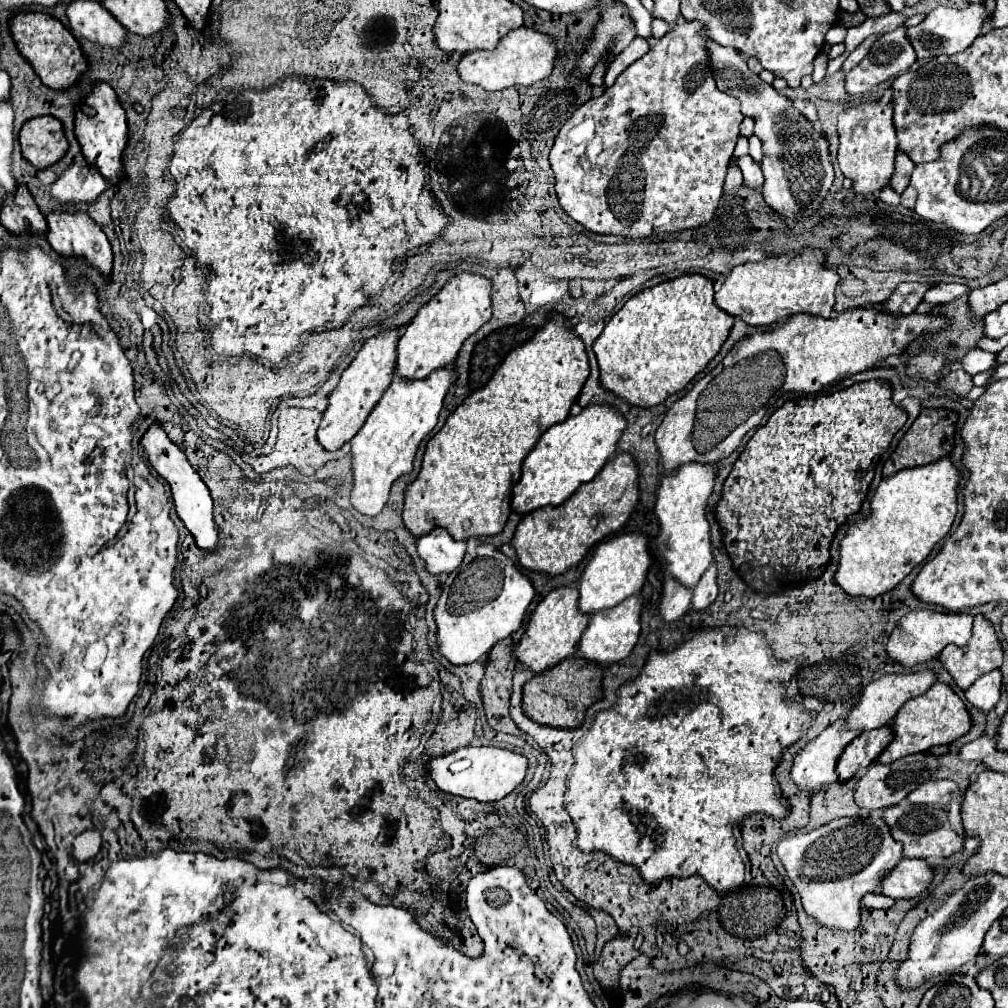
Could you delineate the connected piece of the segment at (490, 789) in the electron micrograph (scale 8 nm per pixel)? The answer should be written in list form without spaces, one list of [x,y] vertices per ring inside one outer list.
[[[462,747],[454,753],[432,759],[428,763],[428,771],[436,785],[446,793],[476,801],[500,801],[524,781],[528,759],[502,747]]]

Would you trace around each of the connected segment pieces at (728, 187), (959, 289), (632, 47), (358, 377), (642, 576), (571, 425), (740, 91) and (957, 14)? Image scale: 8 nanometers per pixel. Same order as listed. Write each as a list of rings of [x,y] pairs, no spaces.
[[[732,159],[732,161],[730,161],[730,165],[728,165],[728,173],[726,173],[724,191],[732,193],[732,191],[734,191],[734,187],[738,187],[740,183],[742,183],[742,171],[740,171],[740,167],[738,167],[736,159]]]
[[[938,283],[924,295],[924,301],[932,303],[932,305],[944,305],[944,303],[950,303],[970,291],[972,289],[962,283]]]
[[[636,37],[636,39],[608,65],[608,71],[606,71],[606,75],[604,75],[604,85],[610,87],[610,85],[616,81],[616,77],[618,77],[628,65],[632,65],[636,59],[640,59],[642,55],[646,55],[648,49],[650,49],[648,39]]]
[[[384,329],[382,333],[370,337],[368,341],[364,341],[362,349],[356,353],[348,369],[342,373],[338,387],[330,393],[328,409],[324,411],[322,423],[318,427],[318,441],[322,443],[324,449],[328,451],[340,449],[346,441],[350,441],[358,433],[360,425],[368,419],[370,411],[380,401],[384,389],[390,385],[394,377],[398,339],[400,339],[400,329]]]
[[[624,533],[608,541],[602,541],[596,547],[590,563],[586,565],[580,577],[580,585],[578,585],[580,611],[582,613],[602,611],[638,593],[646,581],[646,573],[650,565],[652,565],[652,555],[648,551],[648,537],[644,533]]]
[[[586,405],[578,415],[570,415],[562,425],[550,427],[524,459],[522,477],[512,489],[512,509],[530,513],[546,505],[564,503],[582,483],[592,481],[604,463],[616,453],[618,441],[626,431],[628,421],[614,405]]]
[[[712,41],[710,55],[718,89],[736,97],[742,105],[742,113],[756,121],[754,135],[762,141],[764,151],[764,159],[760,163],[764,171],[764,201],[778,213],[784,213],[788,217],[802,219],[812,215],[834,181],[834,169],[828,149],[830,143],[826,135],[814,131],[814,125],[804,115],[800,115],[796,107],[792,107],[792,101],[786,95],[764,83],[758,75],[750,73],[746,61],[736,49],[722,47]]]
[[[970,3],[966,9],[956,9],[956,7],[936,7],[932,13],[926,15],[926,19],[916,25],[908,27],[910,33],[910,43],[916,49],[918,59],[932,59],[938,55],[954,55],[964,51],[982,31],[982,25],[992,17],[988,13],[984,3]]]

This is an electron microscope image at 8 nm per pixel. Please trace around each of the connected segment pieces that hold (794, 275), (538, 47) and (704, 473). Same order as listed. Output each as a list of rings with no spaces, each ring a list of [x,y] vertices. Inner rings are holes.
[[[804,247],[800,253],[790,251],[734,267],[726,275],[724,285],[716,291],[714,301],[726,313],[754,327],[766,327],[796,313],[830,317],[838,279],[838,273],[826,267],[826,253],[822,249]]]
[[[522,27],[514,33],[508,33],[500,41],[500,45],[496,45],[496,49],[492,51],[466,53],[458,65],[458,73],[466,83],[476,83],[488,91],[500,91],[506,87],[532,85],[546,79],[552,73],[556,59],[558,59],[558,49],[556,49],[556,39],[552,35],[540,33],[530,27]]]
[[[688,463],[664,475],[658,487],[658,501],[654,511],[660,523],[660,535],[654,539],[654,545],[666,559],[670,575],[674,575],[686,587],[694,587],[712,563],[710,523],[706,519],[706,505],[714,491],[716,475],[716,465]]]

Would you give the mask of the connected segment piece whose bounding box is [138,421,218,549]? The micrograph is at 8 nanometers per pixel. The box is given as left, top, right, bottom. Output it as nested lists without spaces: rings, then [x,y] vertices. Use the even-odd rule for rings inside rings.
[[[160,421],[150,423],[146,433],[140,437],[138,445],[142,447],[148,463],[154,467],[154,471],[162,479],[168,481],[168,485],[172,489],[172,497],[174,497],[174,505],[176,505],[178,517],[184,521],[186,529],[194,535],[196,545],[200,549],[214,549],[216,541],[218,541],[218,531],[216,531],[214,517],[212,517],[212,497],[210,497],[208,487],[204,485],[204,481],[198,477],[198,473],[188,463],[186,455],[168,439],[168,435],[166,435],[166,431],[164,431]]]

